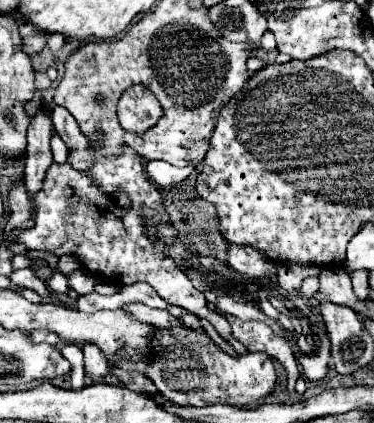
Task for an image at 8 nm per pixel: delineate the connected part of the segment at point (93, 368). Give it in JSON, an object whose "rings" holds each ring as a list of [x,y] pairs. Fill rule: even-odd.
{"rings":[[[83,344],[83,354],[85,354],[85,374],[93,380],[103,378],[109,372],[109,362],[103,358],[101,350],[93,344]]]}

